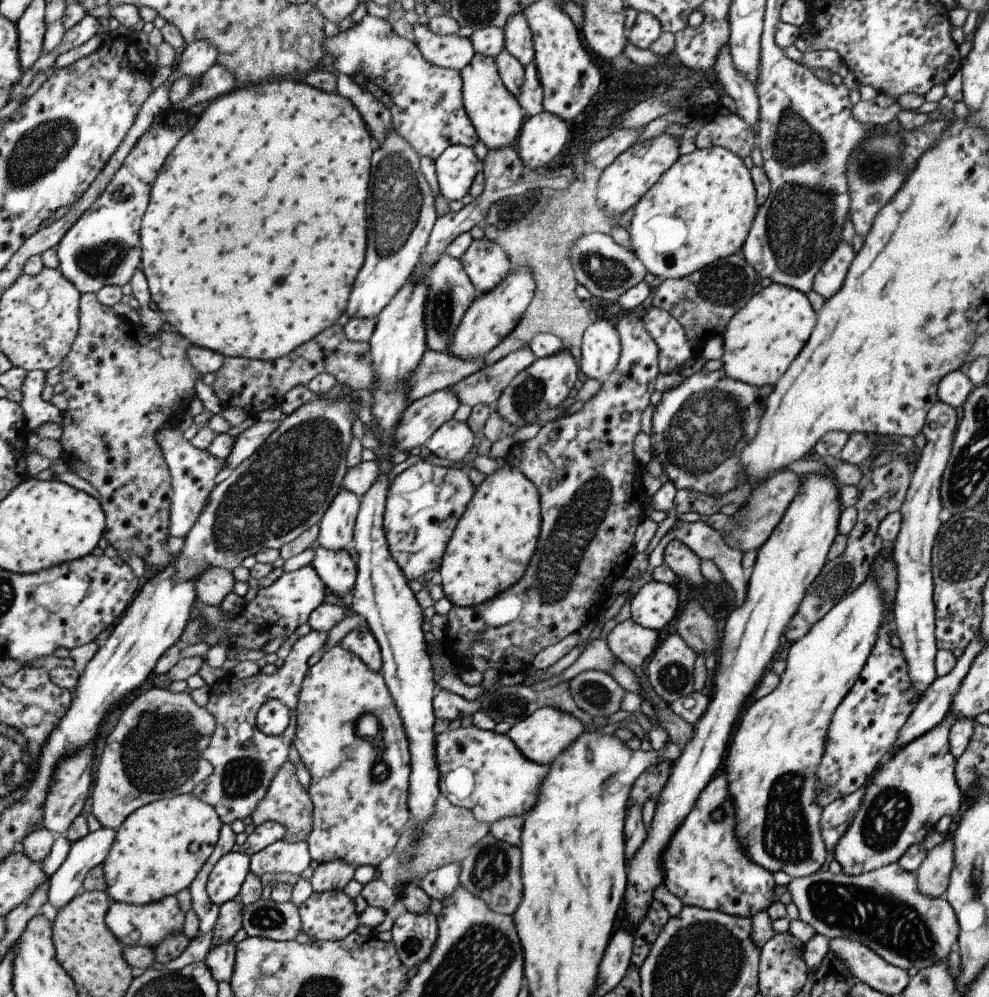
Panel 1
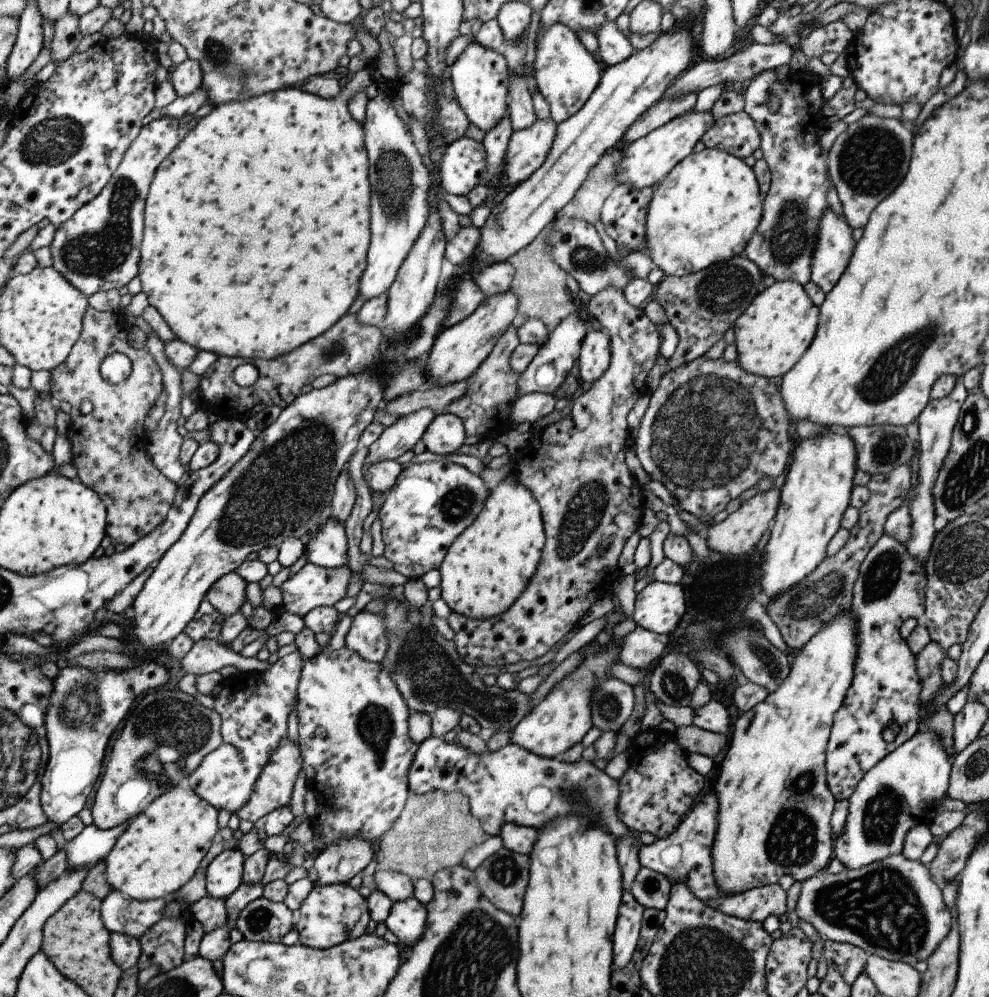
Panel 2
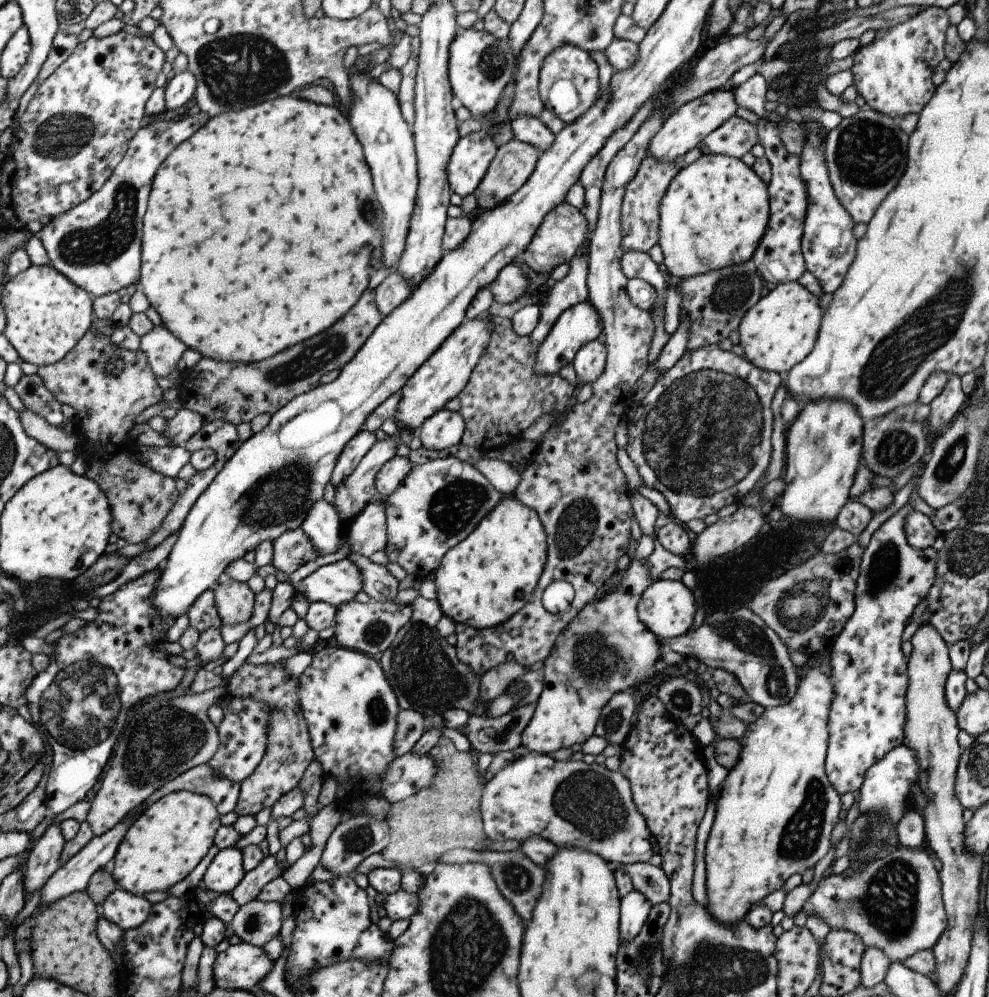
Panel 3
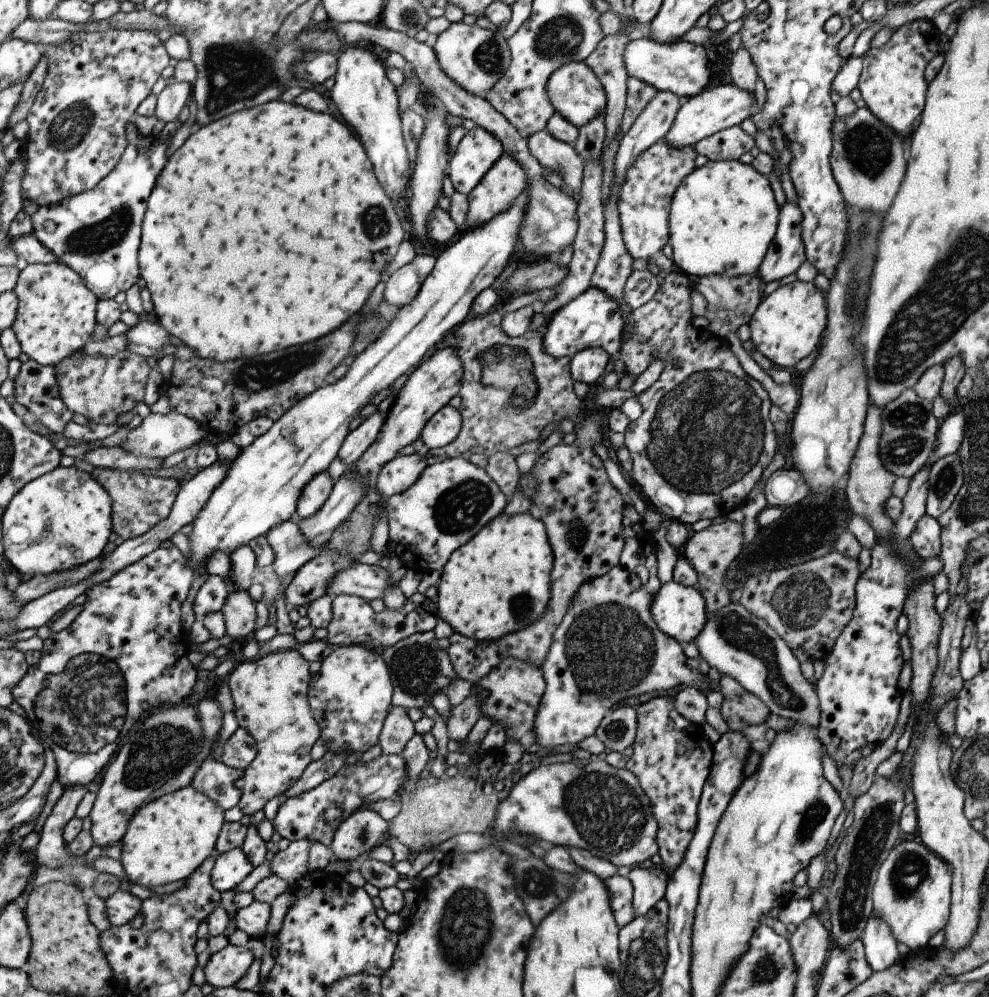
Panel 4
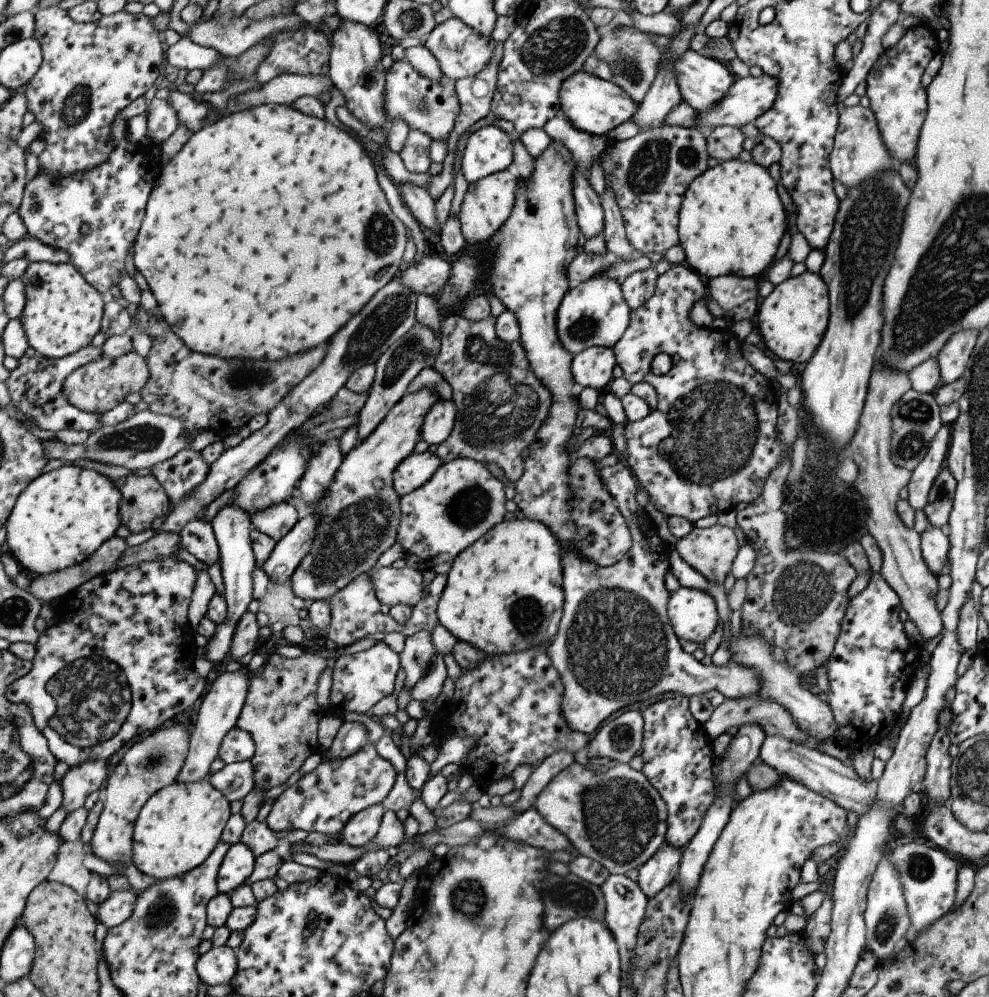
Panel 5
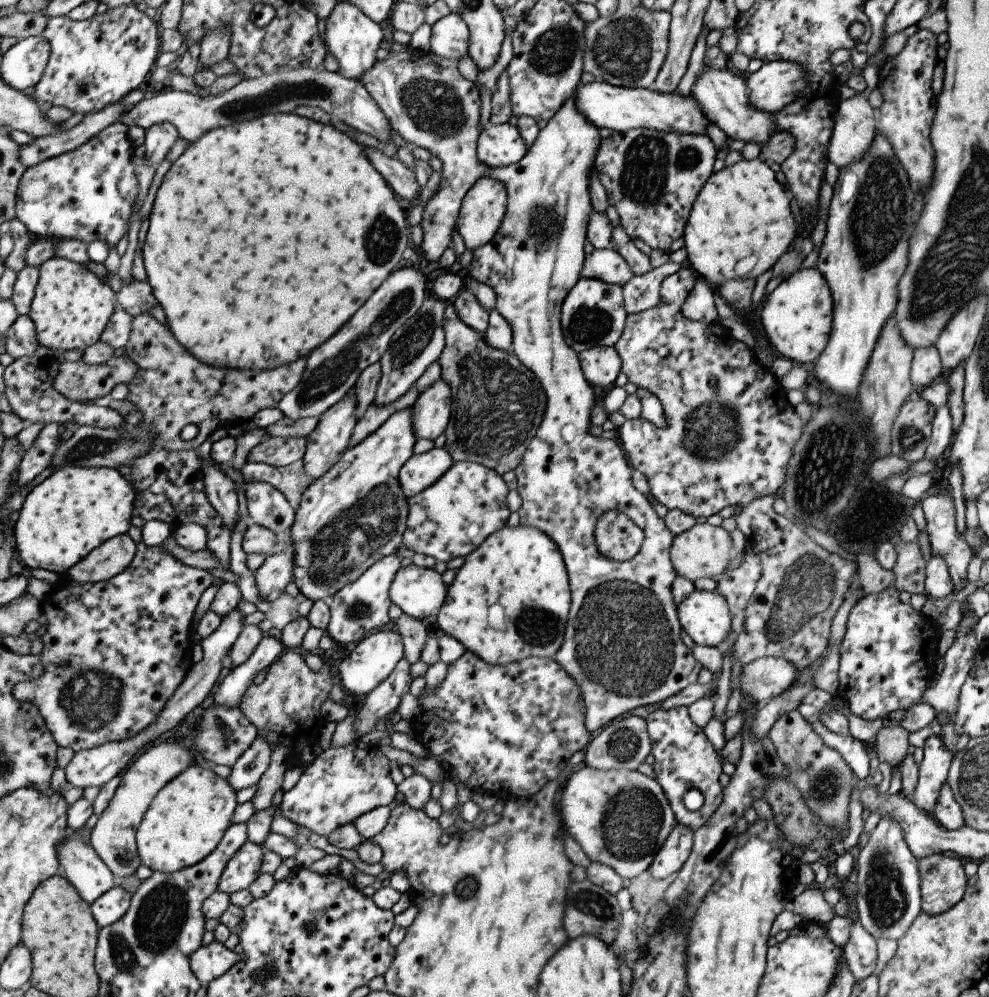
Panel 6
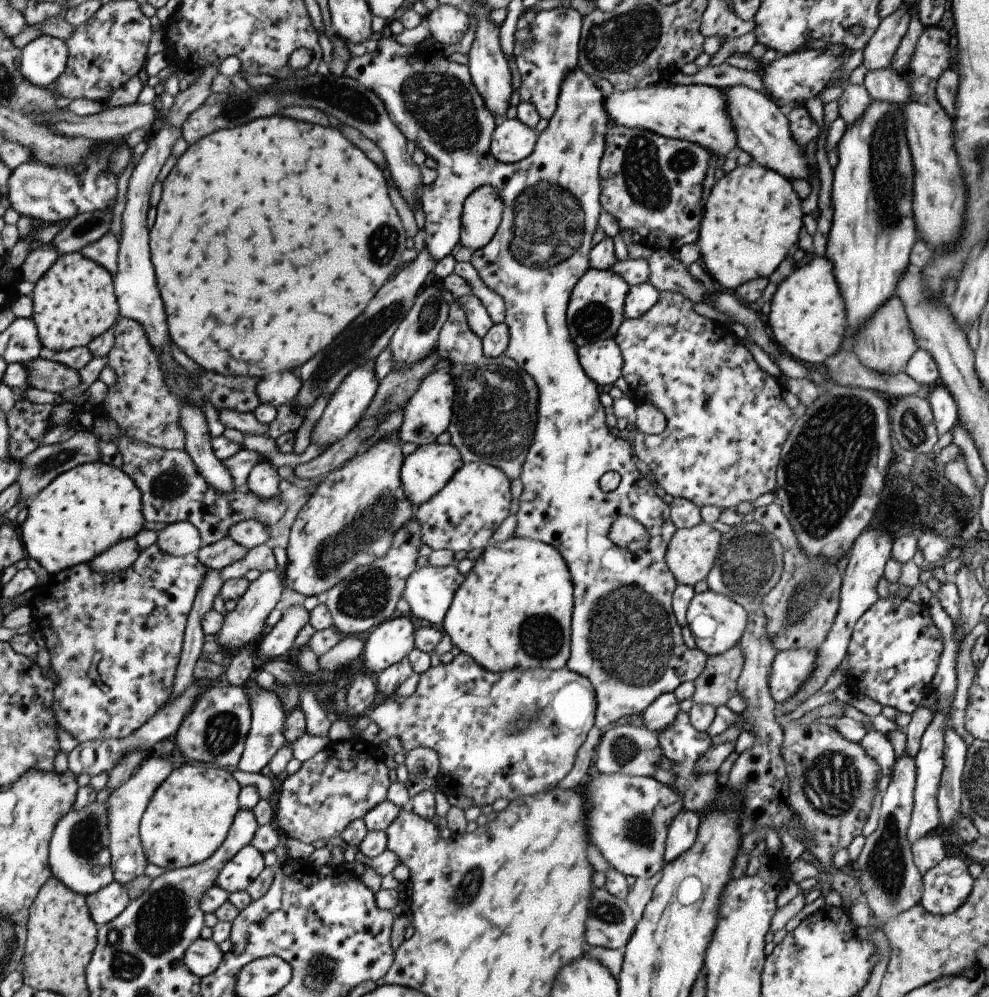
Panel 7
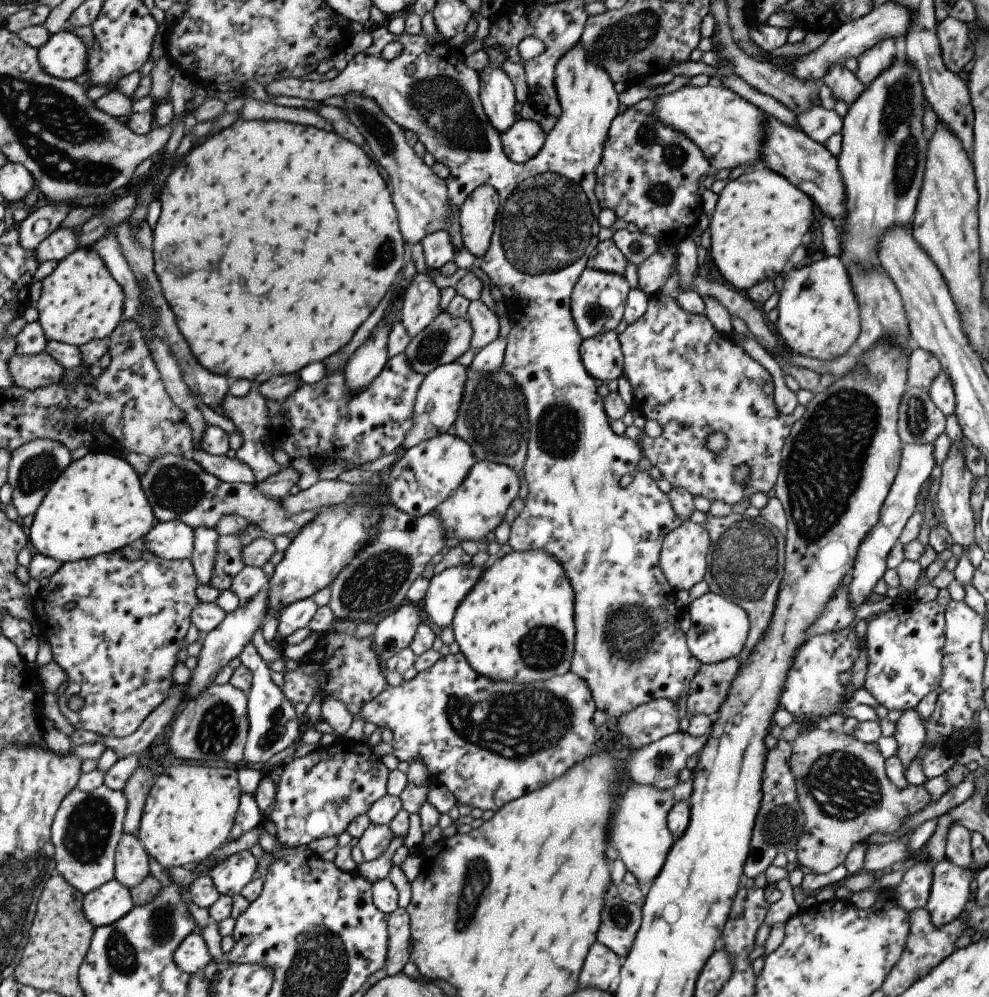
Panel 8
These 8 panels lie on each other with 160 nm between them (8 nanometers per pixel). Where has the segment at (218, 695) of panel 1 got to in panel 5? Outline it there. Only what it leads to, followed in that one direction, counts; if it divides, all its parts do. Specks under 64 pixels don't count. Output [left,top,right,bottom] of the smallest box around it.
[217,725,254,765]

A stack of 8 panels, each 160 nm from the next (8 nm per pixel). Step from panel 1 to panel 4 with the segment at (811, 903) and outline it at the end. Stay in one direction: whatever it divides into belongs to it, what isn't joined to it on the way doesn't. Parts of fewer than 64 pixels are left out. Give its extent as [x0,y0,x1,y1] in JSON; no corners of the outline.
[871,841,951,951]

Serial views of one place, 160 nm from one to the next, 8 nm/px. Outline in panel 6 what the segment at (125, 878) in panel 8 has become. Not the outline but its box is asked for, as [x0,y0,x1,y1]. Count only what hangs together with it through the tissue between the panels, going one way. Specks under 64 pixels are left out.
[92,742,191,881]

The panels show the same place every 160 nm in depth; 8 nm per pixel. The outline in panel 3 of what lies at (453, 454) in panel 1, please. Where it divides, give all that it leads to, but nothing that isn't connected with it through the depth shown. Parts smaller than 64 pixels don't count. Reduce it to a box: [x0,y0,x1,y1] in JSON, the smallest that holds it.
[419,408,463,450]

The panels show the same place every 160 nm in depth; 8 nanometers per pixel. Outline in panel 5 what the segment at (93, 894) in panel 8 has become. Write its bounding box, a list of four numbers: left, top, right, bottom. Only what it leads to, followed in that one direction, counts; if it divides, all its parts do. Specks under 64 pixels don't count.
[96,891,138,928]

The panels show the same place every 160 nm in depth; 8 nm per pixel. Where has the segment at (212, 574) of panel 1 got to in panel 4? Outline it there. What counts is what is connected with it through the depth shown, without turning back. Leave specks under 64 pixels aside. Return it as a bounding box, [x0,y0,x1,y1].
[220,591,255,642]

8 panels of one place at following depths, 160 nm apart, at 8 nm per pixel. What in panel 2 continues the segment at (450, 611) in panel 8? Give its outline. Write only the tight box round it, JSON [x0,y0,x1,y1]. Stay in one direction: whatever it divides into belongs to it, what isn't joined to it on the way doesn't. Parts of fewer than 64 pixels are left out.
[270,563,351,619]

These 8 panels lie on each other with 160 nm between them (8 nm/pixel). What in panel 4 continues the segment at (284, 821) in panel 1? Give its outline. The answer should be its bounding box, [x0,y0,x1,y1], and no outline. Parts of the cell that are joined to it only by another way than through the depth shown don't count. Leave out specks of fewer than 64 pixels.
[224,648,320,817]

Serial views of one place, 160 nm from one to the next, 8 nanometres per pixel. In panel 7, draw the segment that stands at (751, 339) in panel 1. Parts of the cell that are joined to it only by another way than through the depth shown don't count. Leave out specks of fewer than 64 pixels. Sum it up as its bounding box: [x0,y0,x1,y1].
[767,256,846,364]

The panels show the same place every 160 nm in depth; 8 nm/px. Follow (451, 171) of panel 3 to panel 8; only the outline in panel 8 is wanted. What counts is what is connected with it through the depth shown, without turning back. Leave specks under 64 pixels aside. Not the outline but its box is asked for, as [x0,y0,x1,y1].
[500,118,544,164]

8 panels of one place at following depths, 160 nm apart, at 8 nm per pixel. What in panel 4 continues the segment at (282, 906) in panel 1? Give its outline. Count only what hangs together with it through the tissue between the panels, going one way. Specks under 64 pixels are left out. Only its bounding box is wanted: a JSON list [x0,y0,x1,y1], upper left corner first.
[233,900,269,940]

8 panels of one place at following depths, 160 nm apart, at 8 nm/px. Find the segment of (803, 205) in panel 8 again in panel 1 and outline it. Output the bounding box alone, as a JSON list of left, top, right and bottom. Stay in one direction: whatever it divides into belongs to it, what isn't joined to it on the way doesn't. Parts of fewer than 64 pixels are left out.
[627,146,757,280]

